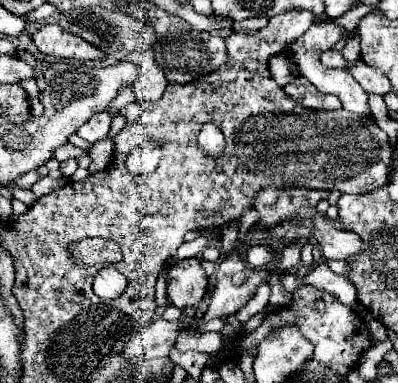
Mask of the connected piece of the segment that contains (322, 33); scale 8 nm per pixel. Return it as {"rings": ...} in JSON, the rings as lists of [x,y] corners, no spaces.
{"rings":[[[323,22],[323,24],[317,24],[317,26],[311,26],[301,38],[297,38],[295,42],[289,42],[283,46],[281,54],[285,54],[291,62],[295,62],[299,66],[299,72],[303,74],[303,78],[309,80],[309,84],[313,84],[315,88],[319,88],[323,94],[335,94],[343,108],[349,110],[349,112],[369,112],[369,106],[367,106],[367,92],[353,80],[353,76],[347,72],[347,70],[337,70],[337,68],[325,68],[319,60],[321,52],[329,50],[339,38],[341,38],[341,32],[343,28],[335,26],[333,22]]]}

